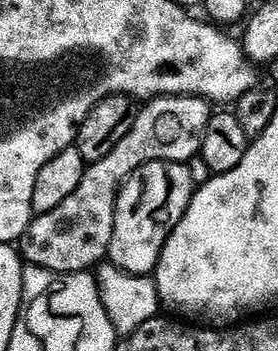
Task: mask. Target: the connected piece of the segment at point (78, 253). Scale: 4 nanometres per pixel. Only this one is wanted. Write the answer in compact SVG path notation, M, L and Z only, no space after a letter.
M163 95L149 100L143 107L146 108L135 114L134 128L116 145L113 153L104 157L104 161L87 166L80 189L76 189L64 205L56 205L56 209L38 215L31 223L20 247L29 266L55 271L58 275L74 275L77 271L97 268L110 254L116 201L129 175L158 159L165 163L188 164L201 152L204 129L208 129L212 114L207 100L194 95Z

